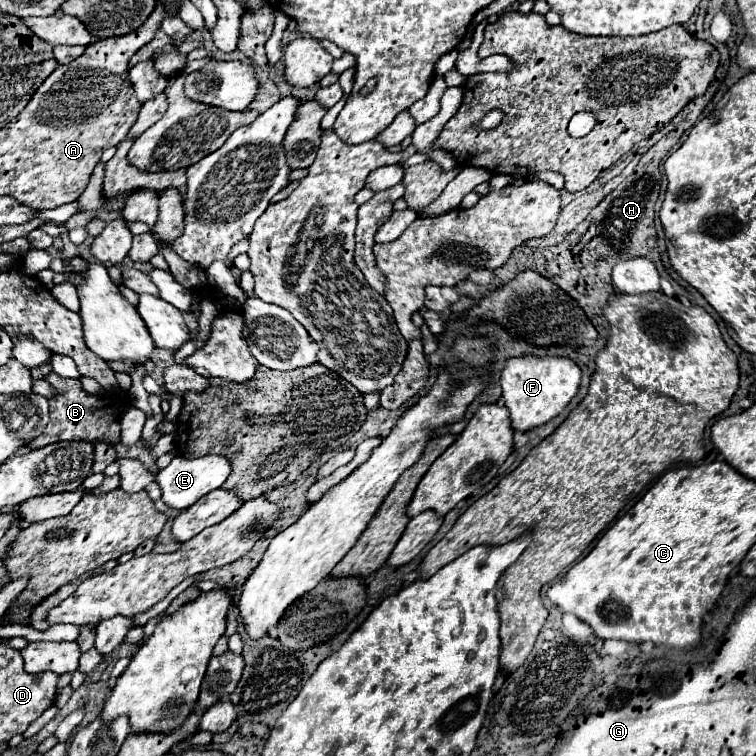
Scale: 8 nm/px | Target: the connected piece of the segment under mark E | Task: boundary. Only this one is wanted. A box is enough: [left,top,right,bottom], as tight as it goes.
[157,455,231,509]

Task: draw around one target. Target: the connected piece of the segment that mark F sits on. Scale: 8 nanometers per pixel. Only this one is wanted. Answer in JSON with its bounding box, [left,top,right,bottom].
[501,357,581,431]

